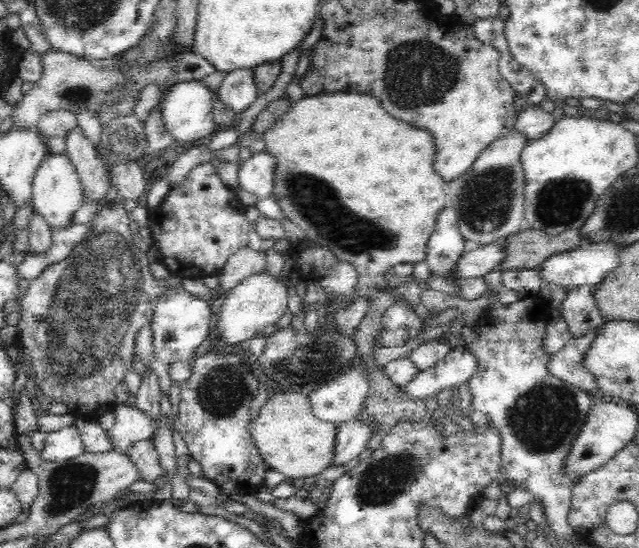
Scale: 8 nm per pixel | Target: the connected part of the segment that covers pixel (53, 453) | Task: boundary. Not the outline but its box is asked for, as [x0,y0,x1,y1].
[37,425,83,462]

